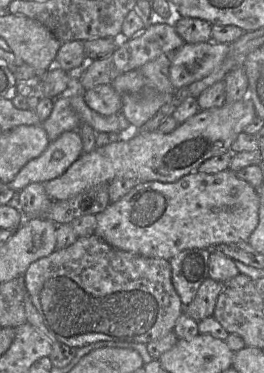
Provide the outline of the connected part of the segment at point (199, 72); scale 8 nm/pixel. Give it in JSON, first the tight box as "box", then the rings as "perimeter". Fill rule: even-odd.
{"box":[170,43,228,90],"perimeter":[[[184,43],[176,50],[170,66],[170,81],[175,90],[210,75],[223,63],[228,52],[226,43]]]}

